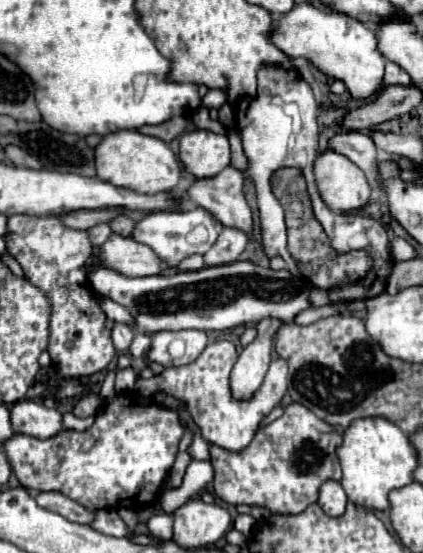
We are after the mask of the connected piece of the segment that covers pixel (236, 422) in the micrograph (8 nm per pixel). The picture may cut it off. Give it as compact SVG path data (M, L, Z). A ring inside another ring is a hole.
M214 341L214 343L208 343L206 349L200 353L200 357L190 365L168 367L152 379L138 379L136 391L144 397L150 397L156 389L162 389L168 395L184 399L188 403L188 413L192 415L192 421L202 431L202 437L210 445L218 445L226 451L236 453L250 445L250 441L254 439L254 435L262 425L262 419L282 401L288 387L288 365L284 359L276 359L272 361L258 393L250 401L234 401L228 389L228 375L236 359L238 359L238 351L234 343Z

